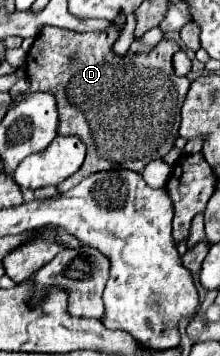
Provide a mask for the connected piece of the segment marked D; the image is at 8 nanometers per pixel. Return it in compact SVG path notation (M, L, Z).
M42 28L38 38L34 40L30 52L28 52L28 74L32 78L30 90L36 92L50 92L58 100L58 112L60 112L60 134L62 136L78 136L86 148L88 156L82 164L82 168L66 178L58 190L66 192L74 188L78 182L88 178L94 172L104 172L112 168L124 168L142 174L144 166L152 160L164 158L178 138L180 128L180 104L184 102L184 96L188 92L190 80L178 78L172 70L172 56L180 50L180 44L174 40L162 40L158 48L154 48L148 54L134 54L134 56L116 56L112 52L112 44L116 42L118 32L72 32L62 28Z

